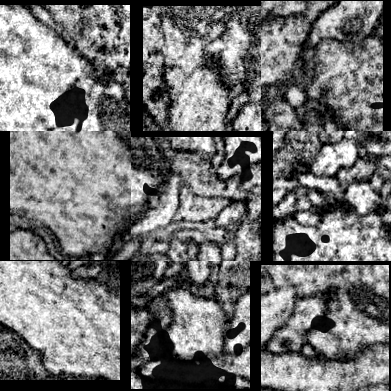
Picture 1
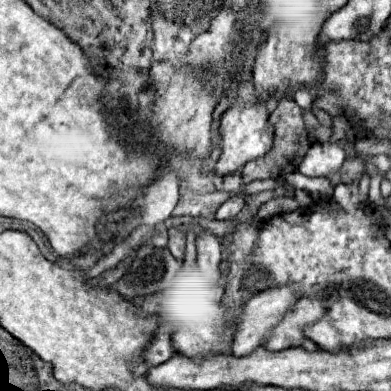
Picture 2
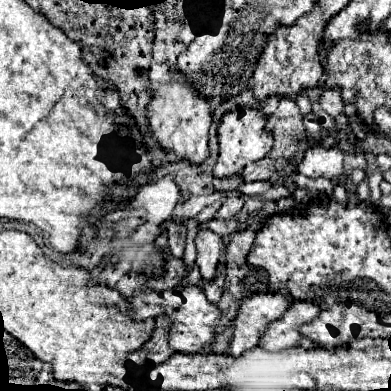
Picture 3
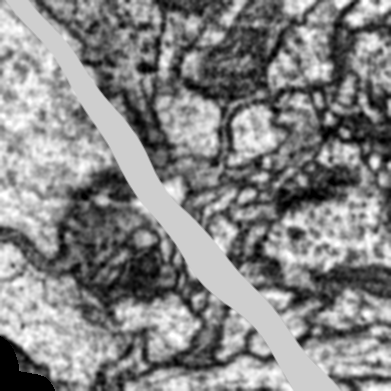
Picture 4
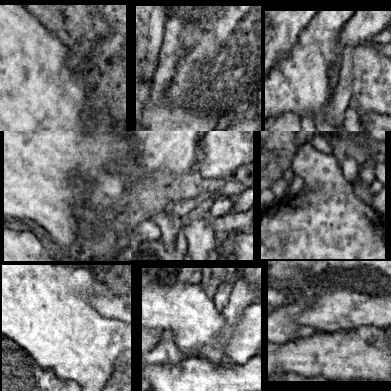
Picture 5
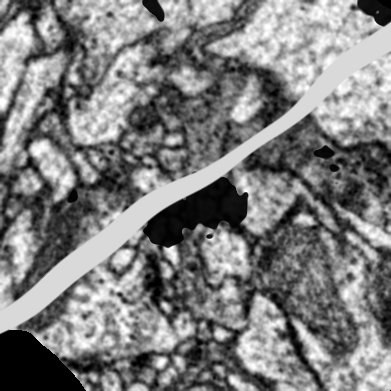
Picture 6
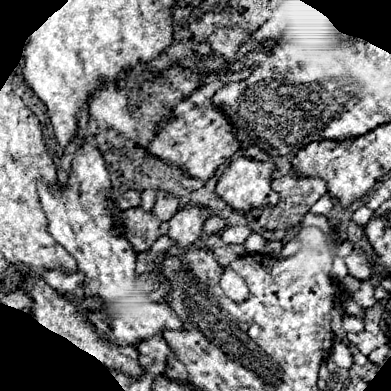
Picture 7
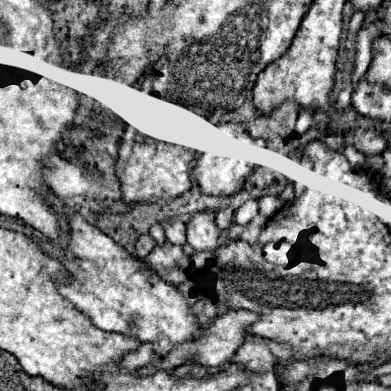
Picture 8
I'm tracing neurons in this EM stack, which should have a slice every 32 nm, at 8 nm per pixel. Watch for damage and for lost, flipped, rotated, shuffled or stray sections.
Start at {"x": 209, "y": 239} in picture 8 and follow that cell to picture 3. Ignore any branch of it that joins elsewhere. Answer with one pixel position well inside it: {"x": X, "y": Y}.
{"x": 209, "y": 247}

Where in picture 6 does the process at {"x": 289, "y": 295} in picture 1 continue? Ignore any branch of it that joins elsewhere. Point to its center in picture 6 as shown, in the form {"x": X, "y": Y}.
{"x": 49, "y": 161}

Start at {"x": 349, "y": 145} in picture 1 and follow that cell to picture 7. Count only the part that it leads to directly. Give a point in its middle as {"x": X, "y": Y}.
{"x": 250, "y": 361}

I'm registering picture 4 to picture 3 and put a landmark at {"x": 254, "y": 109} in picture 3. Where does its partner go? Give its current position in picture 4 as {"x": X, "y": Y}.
{"x": 268, "y": 99}

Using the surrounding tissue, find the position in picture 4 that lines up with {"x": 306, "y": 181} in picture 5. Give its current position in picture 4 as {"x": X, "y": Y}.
{"x": 331, "y": 171}

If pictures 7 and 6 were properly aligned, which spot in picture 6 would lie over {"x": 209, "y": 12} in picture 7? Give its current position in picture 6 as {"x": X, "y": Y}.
{"x": 380, "y": 173}

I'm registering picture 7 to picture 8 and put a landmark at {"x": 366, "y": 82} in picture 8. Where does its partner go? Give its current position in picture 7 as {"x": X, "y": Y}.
{"x": 389, "y": 217}

